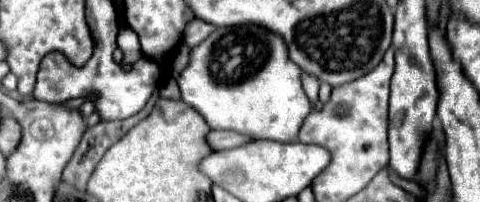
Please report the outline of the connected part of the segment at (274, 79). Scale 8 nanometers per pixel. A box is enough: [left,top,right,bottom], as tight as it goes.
[177,27,311,143]

